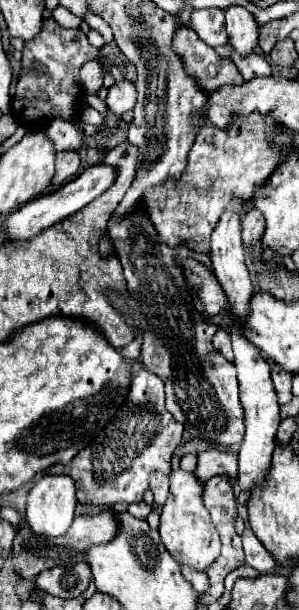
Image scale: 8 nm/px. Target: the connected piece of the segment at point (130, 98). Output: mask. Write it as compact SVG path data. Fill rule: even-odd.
M125 80L113 84L109 88L107 98L105 98L105 104L107 104L109 112L115 114L115 116L123 116L125 112L133 110L135 102L137 102L137 90L131 82L125 82Z

